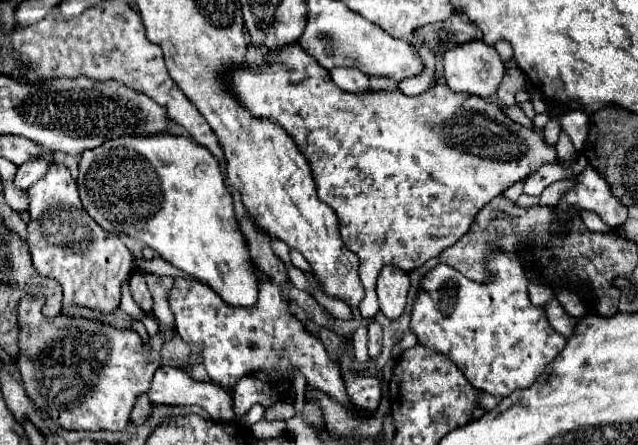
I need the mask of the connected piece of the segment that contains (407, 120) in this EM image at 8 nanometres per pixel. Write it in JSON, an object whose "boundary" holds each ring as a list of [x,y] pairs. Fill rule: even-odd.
{"boundary":[[[296,42],[294,44],[288,44],[288,46],[282,46],[278,50],[270,50],[266,46],[248,44],[248,48],[246,48],[246,62],[242,66],[236,66],[236,68],[226,70],[224,72],[224,80],[226,80],[226,88],[230,90],[230,94],[234,94],[234,98],[238,98],[238,104],[244,110],[248,110],[250,114],[254,114],[254,118],[256,116],[258,118],[266,118],[266,120],[272,120],[274,124],[282,126],[286,130],[286,134],[290,134],[294,138],[294,142],[300,148],[300,152],[304,154],[304,158],[308,158],[308,164],[312,168],[314,182],[318,186],[318,198],[322,202],[326,202],[338,214],[338,220],[340,220],[340,236],[342,236],[346,248],[352,250],[358,256],[358,260],[360,260],[360,280],[362,280],[364,290],[366,290],[366,296],[364,296],[364,300],[358,306],[360,312],[362,312],[362,318],[372,318],[378,312],[376,280],[378,280],[378,274],[380,274],[380,270],[384,266],[394,266],[394,268],[400,268],[404,272],[410,272],[410,270],[422,266],[428,258],[434,258],[444,248],[456,244],[468,232],[474,216],[478,214],[478,210],[482,206],[486,206],[490,202],[490,198],[502,194],[516,180],[530,176],[542,164],[546,164],[546,162],[558,162],[554,148],[546,146],[544,140],[534,130],[524,128],[524,126],[512,122],[504,114],[504,110],[498,104],[490,102],[490,100],[474,98],[470,94],[452,92],[444,82],[438,82],[436,86],[432,86],[428,92],[424,92],[420,96],[406,96],[398,88],[396,90],[370,90],[370,92],[362,92],[362,94],[344,92],[344,90],[340,90],[332,82],[328,70],[322,68],[312,56],[308,56]],[[258,60],[262,60],[262,66],[260,68],[254,68],[254,62],[258,62]]]}

